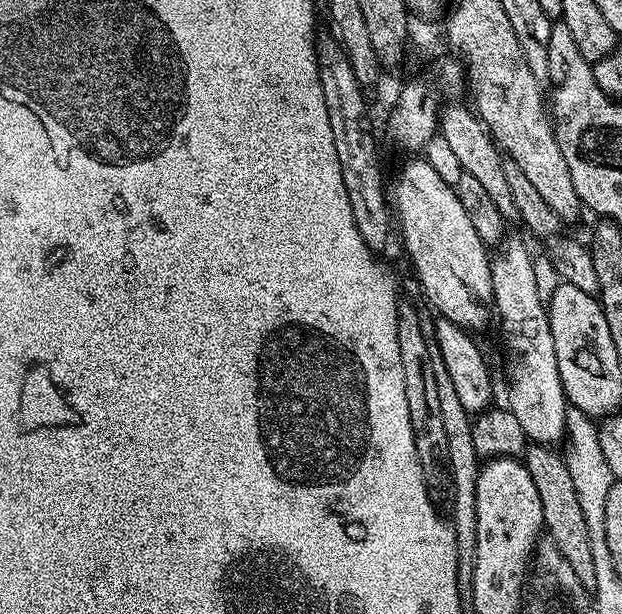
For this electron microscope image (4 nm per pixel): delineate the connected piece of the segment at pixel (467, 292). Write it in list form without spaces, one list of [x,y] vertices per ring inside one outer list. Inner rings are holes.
[[[412,157],[400,171],[400,179],[396,183],[396,199],[392,201],[392,209],[396,214],[396,221],[400,223],[402,232],[400,238],[404,248],[405,258],[410,258],[410,263],[414,266],[412,271],[413,278],[417,279],[421,294],[426,294],[426,299],[432,306],[438,310],[437,314],[443,319],[452,321],[456,325],[465,327],[471,333],[478,333],[481,327],[486,327],[492,323],[492,308],[494,305],[494,294],[492,293],[492,269],[490,264],[492,262],[492,255],[487,244],[480,241],[480,236],[476,233],[476,228],[472,225],[472,220],[468,218],[468,213],[464,213],[464,205],[460,205],[460,197],[456,197],[453,187],[449,187],[444,181],[440,181],[440,176],[437,175],[436,169],[432,169],[432,165],[428,165],[428,161],[424,157]]]

